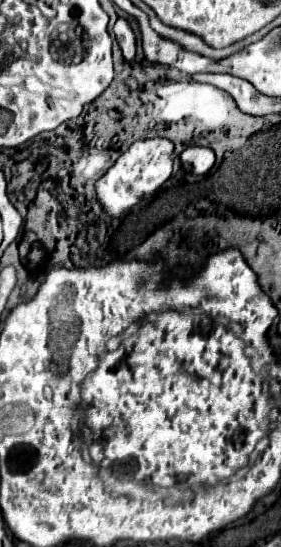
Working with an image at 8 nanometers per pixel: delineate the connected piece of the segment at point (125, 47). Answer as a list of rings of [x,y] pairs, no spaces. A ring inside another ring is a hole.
[[[117,19],[117,23],[113,25],[113,33],[115,33],[115,39],[121,47],[123,59],[133,61],[133,57],[135,57],[135,33],[131,31],[129,23],[125,19]]]

